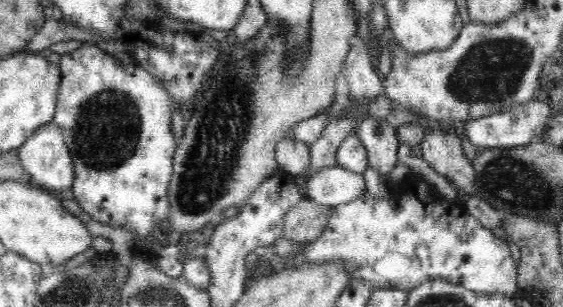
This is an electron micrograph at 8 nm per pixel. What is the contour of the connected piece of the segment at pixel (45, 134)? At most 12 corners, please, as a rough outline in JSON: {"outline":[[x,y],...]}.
{"outline":[[55,123],[18,149],[21,165],[51,190],[71,189],[75,168]]}

